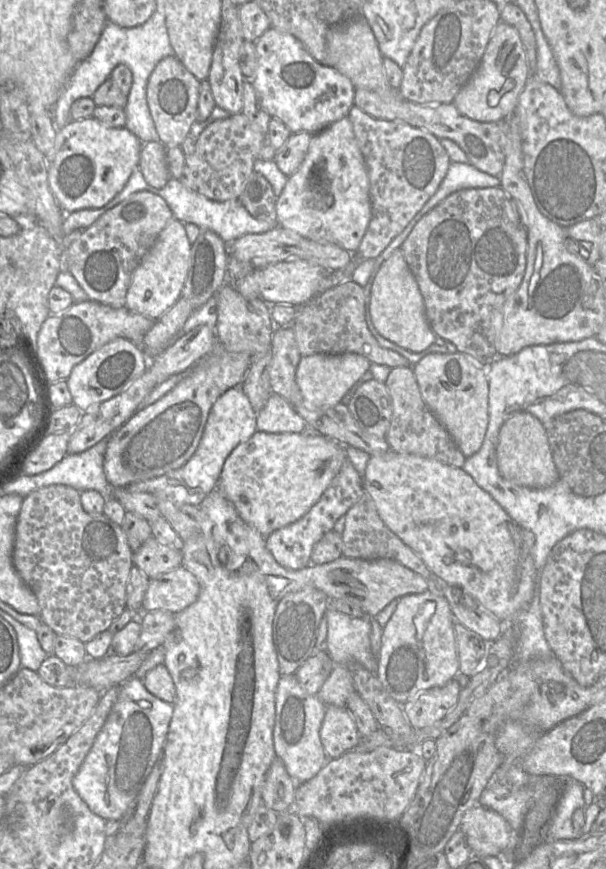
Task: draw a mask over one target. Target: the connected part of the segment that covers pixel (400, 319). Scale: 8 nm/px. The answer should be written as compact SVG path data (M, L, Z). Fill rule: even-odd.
M401 247L381 264L374 278L369 313L382 337L408 351L420 353L435 343L436 335L428 322L422 295Z

